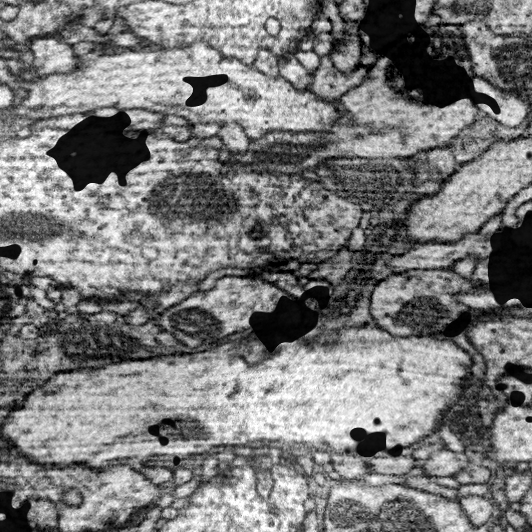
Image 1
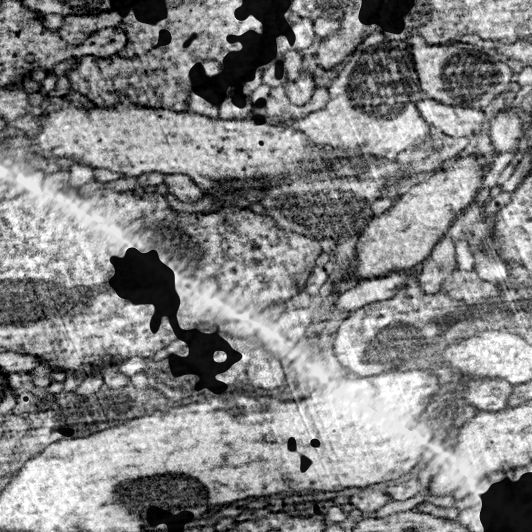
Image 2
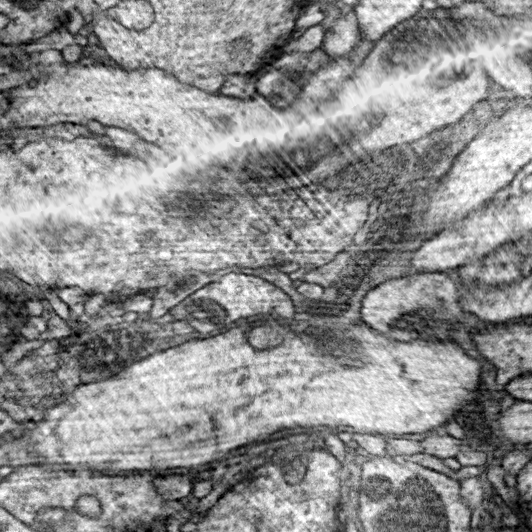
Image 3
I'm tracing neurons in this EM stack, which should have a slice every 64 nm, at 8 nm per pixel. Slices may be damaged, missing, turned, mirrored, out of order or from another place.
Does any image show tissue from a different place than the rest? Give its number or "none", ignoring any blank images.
none

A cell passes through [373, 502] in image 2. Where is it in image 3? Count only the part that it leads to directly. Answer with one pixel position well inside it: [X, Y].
[373, 446]

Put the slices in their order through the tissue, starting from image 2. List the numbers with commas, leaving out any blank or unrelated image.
2, 1, 3

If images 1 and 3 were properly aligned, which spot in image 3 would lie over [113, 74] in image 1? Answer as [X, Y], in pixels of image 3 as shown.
[92, 87]

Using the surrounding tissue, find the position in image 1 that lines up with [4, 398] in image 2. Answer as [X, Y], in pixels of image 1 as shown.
[13, 317]

